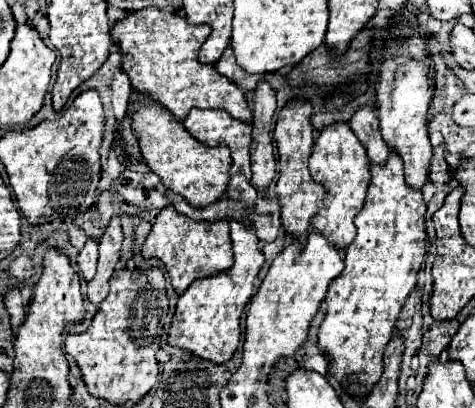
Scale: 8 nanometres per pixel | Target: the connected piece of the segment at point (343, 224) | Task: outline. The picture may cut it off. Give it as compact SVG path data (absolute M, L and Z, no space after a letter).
M332 124L318 134L310 156L310 174L314 182L320 182L324 186L326 192L324 204L312 220L312 228L326 236L332 246L344 250L348 248L348 244L352 244L352 238L356 238L354 216L362 208L366 190L370 186L370 166L366 150L348 124Z

